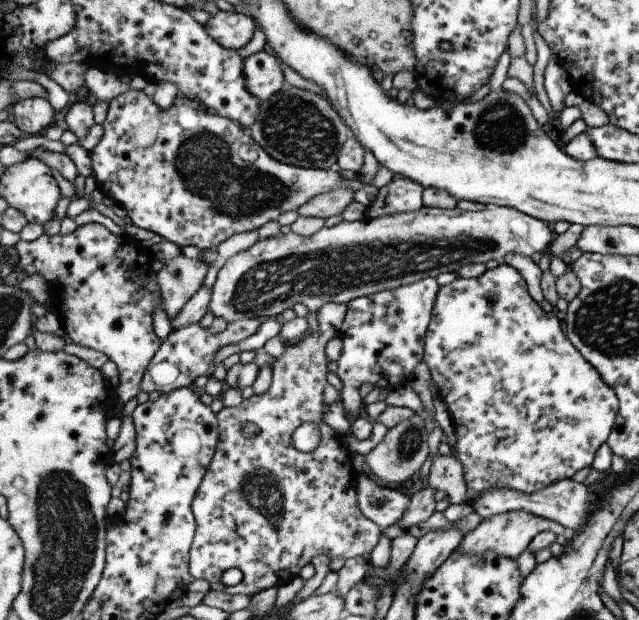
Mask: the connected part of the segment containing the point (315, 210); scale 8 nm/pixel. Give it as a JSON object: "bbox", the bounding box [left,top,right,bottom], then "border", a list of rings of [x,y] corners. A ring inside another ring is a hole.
{"bbox":[298,185,354,219],"border":[[[349,185],[322,193],[310,199],[306,205],[303,205],[298,213],[304,217],[322,217],[322,219],[330,219],[331,217],[344,213],[344,210],[352,201],[354,201],[354,193]]]}

